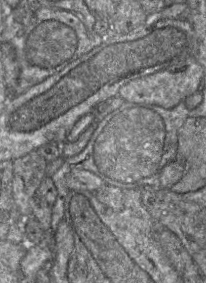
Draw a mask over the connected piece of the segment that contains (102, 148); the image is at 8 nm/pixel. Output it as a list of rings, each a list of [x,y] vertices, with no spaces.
[[[181,101],[172,108],[154,104],[124,102],[119,108],[108,113],[99,122],[88,144],[79,154],[65,158],[52,177],[57,189],[56,200],[52,205],[50,233],[53,234],[64,218],[67,175],[73,169],[91,171],[110,186],[137,189],[144,185],[158,185],[162,168],[176,159],[178,131],[189,117],[186,104]]]

